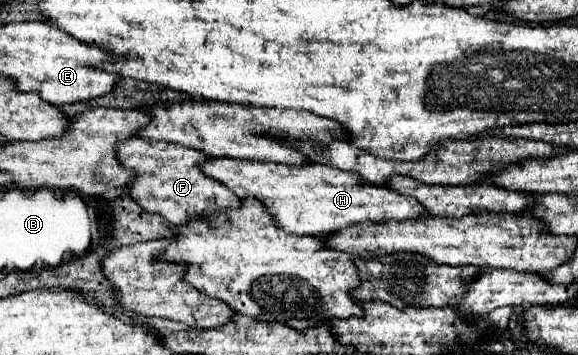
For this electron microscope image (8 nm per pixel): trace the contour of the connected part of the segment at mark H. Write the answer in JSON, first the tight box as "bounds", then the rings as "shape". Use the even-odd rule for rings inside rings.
{"bounds":[199,159,425,237],"shape":[[[205,159],[199,167],[207,177],[229,187],[237,197],[241,197],[241,191],[251,193],[257,201],[261,201],[279,229],[295,235],[325,237],[355,223],[381,223],[389,219],[405,221],[425,215],[413,197],[399,195],[383,185],[367,185],[357,177],[355,171],[341,171],[337,167],[313,161],[303,165],[287,165],[249,159]]]}

